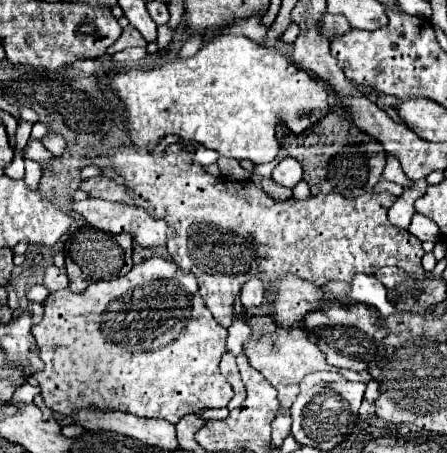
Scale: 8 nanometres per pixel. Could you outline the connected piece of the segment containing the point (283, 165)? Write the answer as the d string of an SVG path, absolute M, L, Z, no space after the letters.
M285 158L281 160L275 170L273 170L273 180L281 186L287 186L287 188L293 188L299 180L301 180L301 164L295 160L295 158Z

